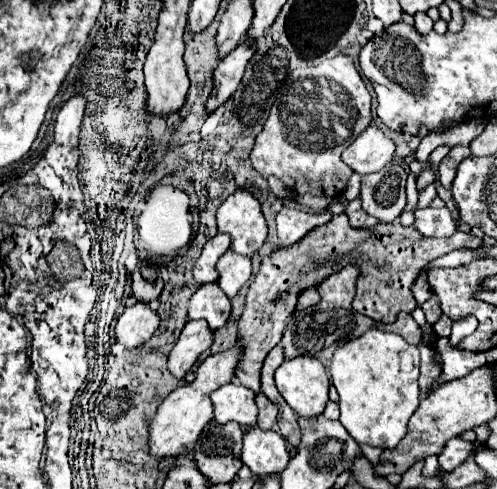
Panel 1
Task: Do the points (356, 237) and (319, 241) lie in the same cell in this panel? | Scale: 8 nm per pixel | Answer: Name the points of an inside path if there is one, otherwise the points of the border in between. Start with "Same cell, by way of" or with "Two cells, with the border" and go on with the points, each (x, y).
Same cell, by way of (328, 242)

